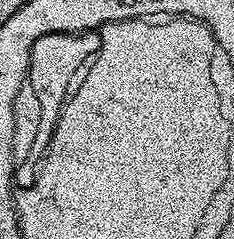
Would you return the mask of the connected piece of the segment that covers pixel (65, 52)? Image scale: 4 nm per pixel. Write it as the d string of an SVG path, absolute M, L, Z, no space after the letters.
M88 31L85 33L50 33L41 35L41 39L37 39L37 42L39 43L39 55L33 60L33 81L35 77L35 97L40 101L40 105L39 130L35 133L35 145L36 150L42 151L49 143L51 132L55 129L55 120L58 119L59 112L63 109L64 101L72 92L81 70L94 58L95 52L101 47L101 39L98 32Z

